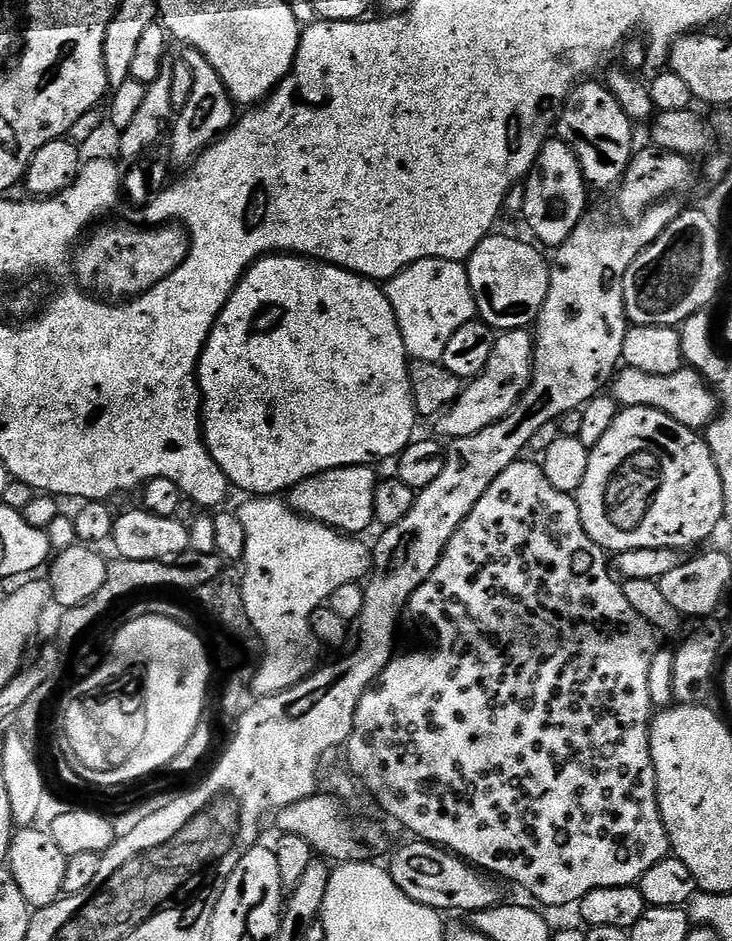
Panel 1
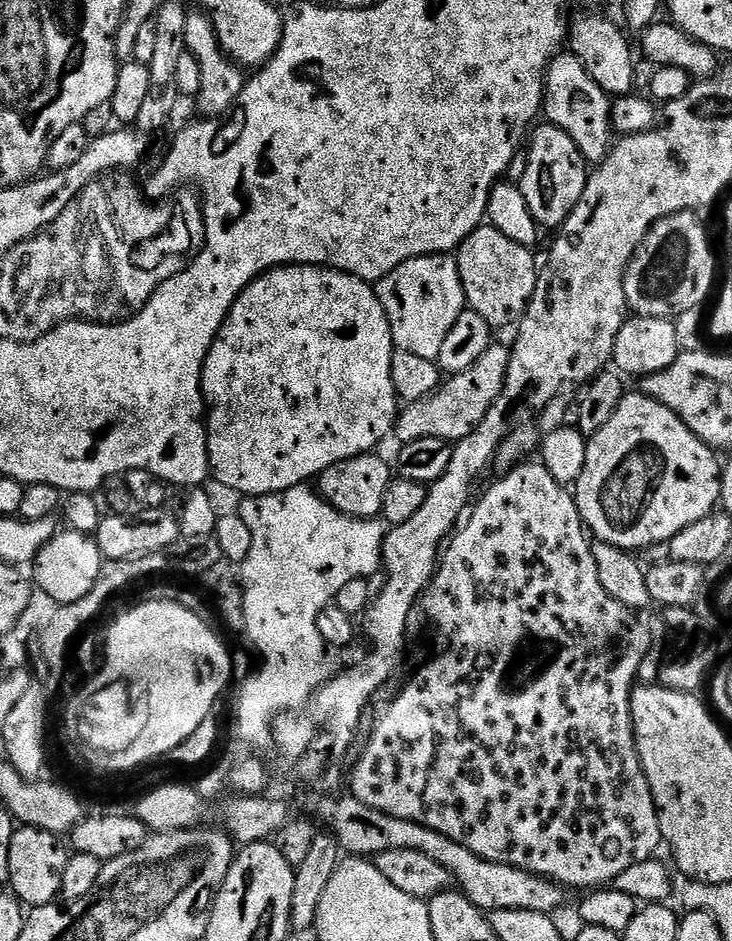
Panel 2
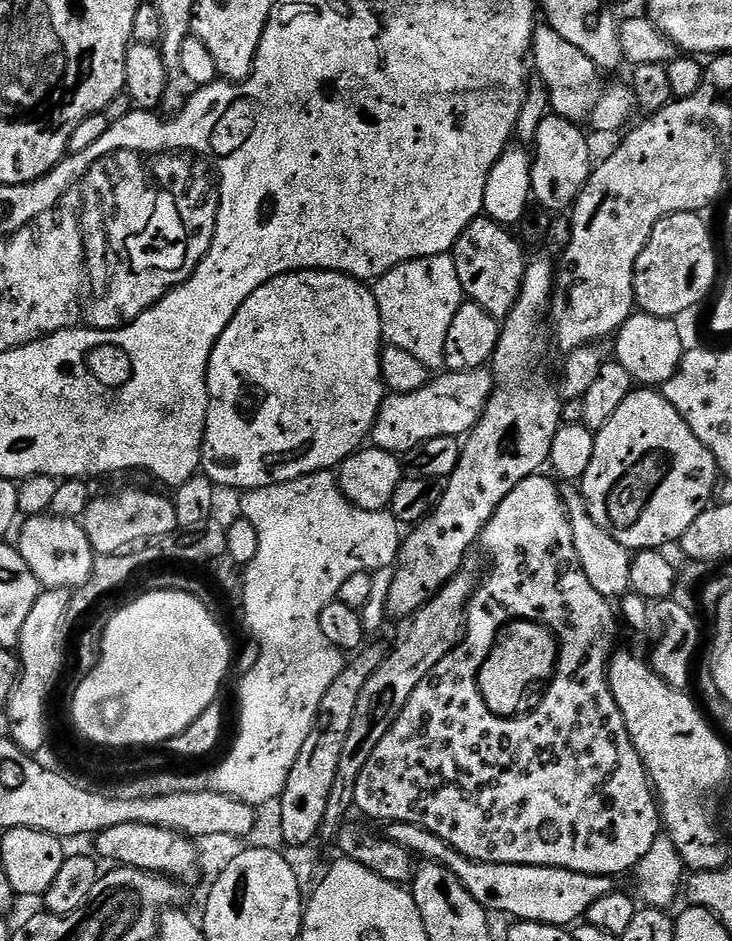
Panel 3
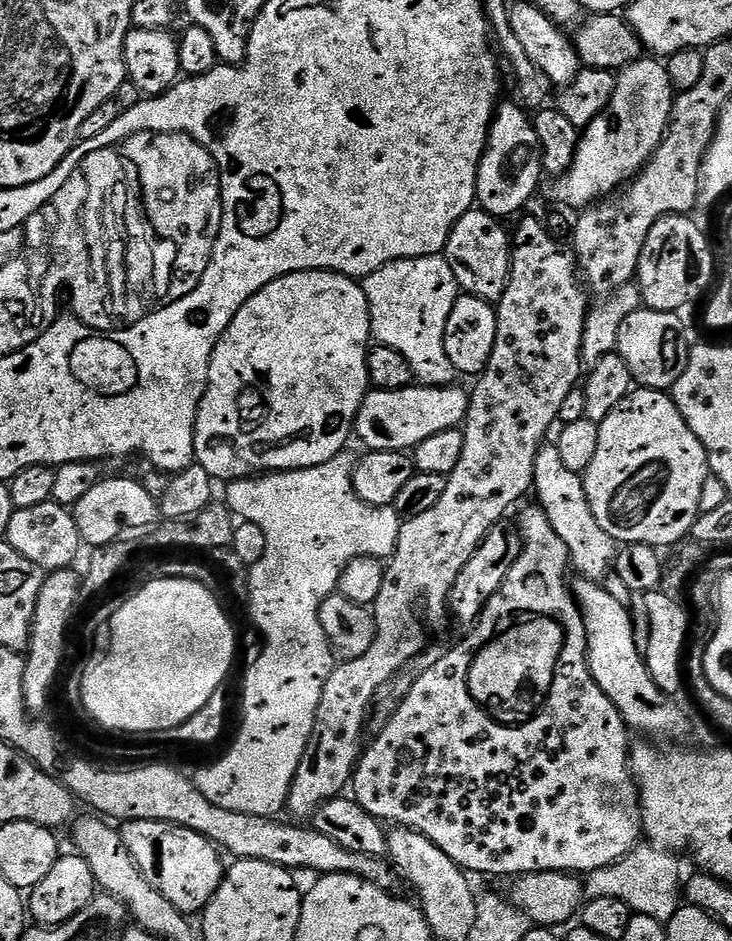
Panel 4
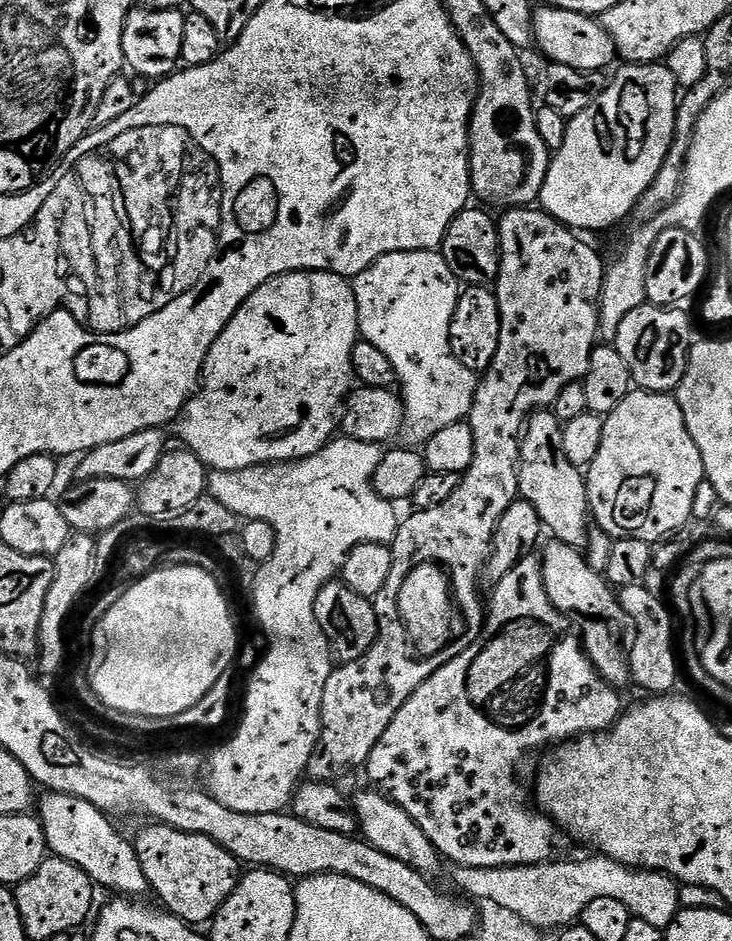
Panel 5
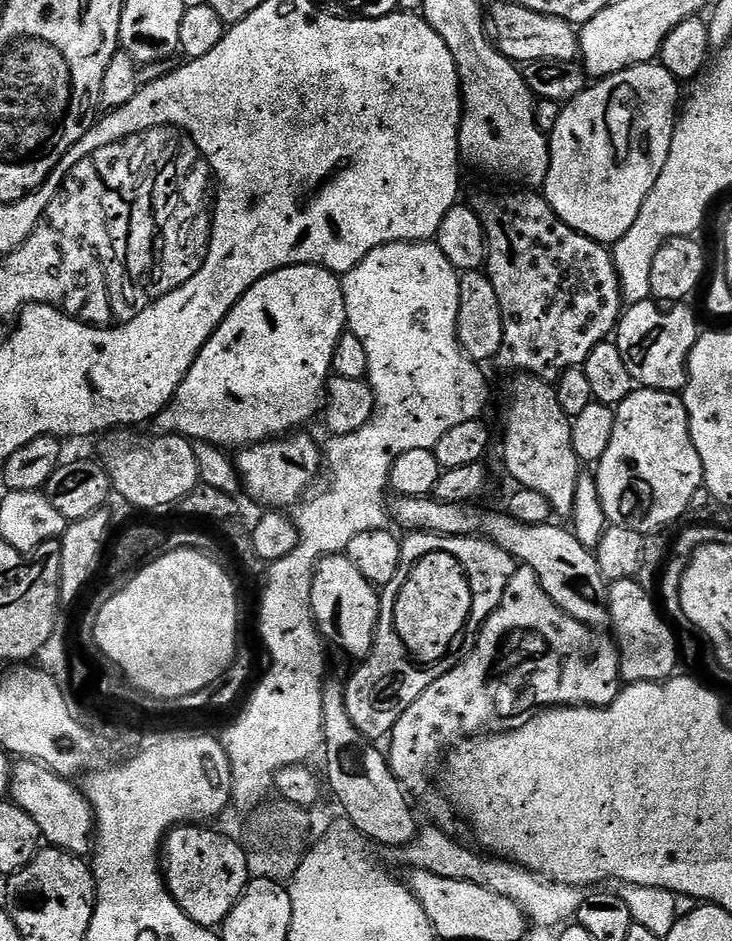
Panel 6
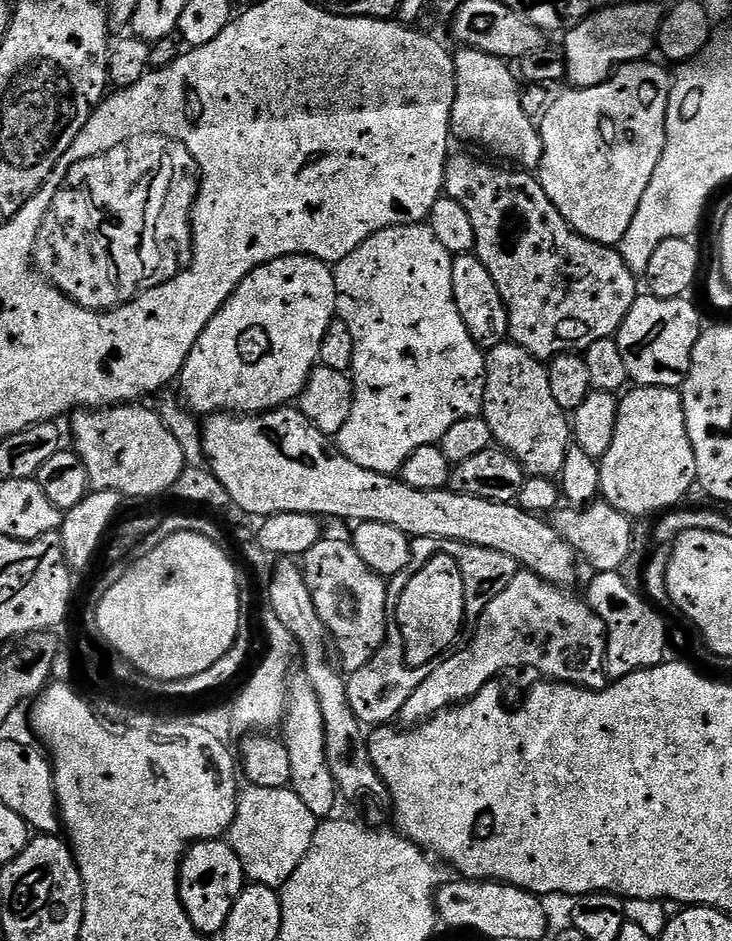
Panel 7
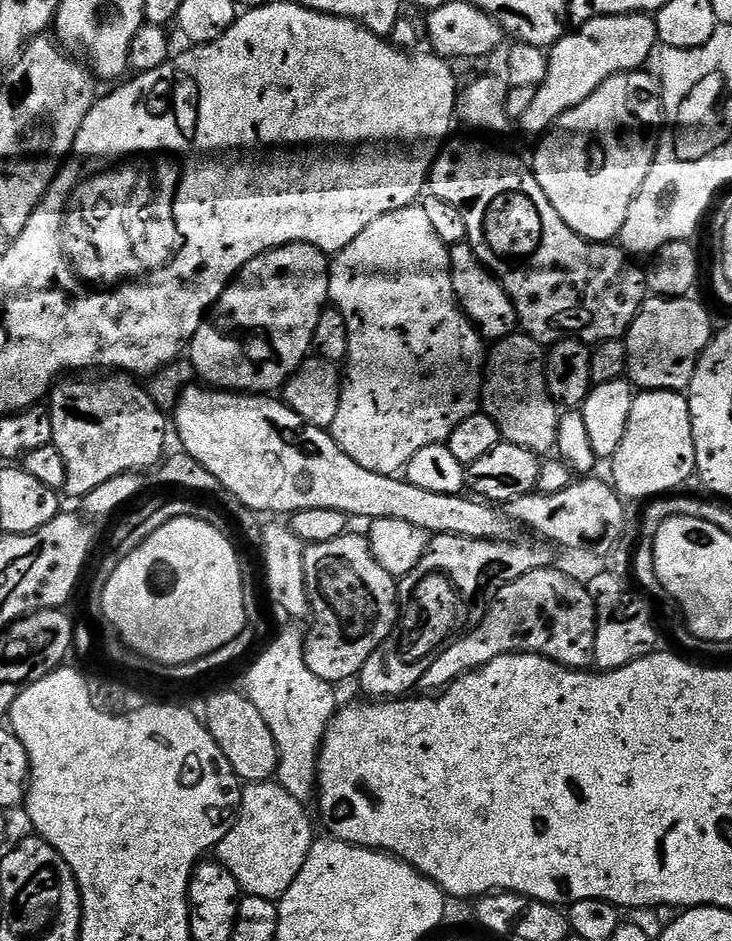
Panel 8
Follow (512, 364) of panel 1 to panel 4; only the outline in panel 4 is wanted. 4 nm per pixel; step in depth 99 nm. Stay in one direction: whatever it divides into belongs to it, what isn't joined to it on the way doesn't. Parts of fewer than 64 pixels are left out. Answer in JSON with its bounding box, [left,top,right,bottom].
[355,386,469,452]

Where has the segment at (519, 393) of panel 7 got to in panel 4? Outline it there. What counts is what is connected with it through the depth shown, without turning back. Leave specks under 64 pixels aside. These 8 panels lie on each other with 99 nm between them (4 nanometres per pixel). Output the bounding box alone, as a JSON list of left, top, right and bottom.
[532,443,618,581]

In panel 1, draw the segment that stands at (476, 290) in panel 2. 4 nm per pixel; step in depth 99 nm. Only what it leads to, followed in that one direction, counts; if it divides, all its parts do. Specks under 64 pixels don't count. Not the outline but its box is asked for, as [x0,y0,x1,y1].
[466,236,550,333]

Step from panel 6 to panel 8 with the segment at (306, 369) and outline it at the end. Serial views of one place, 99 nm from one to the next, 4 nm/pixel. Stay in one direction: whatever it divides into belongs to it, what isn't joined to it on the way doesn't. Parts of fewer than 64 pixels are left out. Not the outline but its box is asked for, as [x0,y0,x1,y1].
[190,244,330,394]

